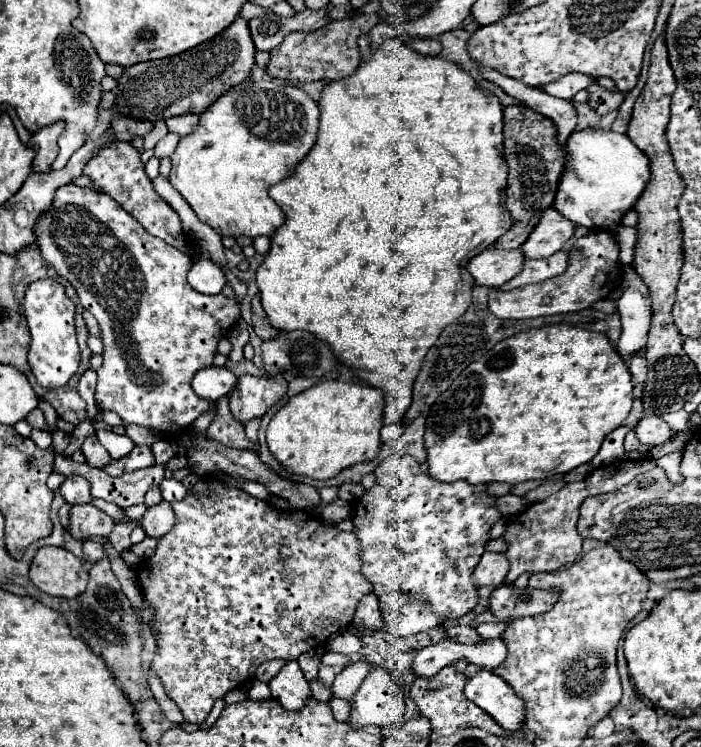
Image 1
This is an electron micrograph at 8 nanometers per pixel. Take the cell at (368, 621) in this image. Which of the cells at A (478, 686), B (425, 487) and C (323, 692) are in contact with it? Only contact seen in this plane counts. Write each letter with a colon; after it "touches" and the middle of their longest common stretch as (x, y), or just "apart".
A: apart
B: touches (379, 608)
C: apart

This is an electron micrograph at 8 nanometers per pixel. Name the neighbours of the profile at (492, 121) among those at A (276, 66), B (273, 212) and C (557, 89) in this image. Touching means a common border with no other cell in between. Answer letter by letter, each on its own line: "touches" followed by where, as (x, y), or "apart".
A: touches (346, 76)
B: touches (292, 172)
C: apart

